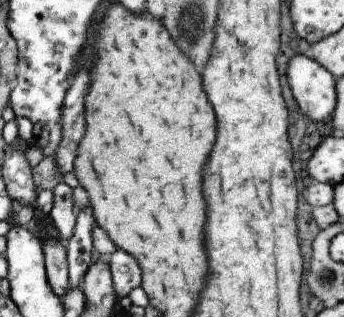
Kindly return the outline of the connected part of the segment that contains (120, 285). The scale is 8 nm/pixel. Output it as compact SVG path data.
M118 249L108 262L118 297L128 297L133 289L142 285L143 271L133 255Z

